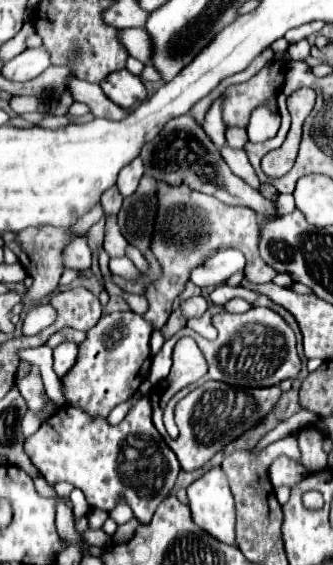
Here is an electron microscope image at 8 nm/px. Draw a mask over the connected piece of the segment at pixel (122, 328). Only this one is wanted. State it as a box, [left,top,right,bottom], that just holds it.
[63,311,153,417]

